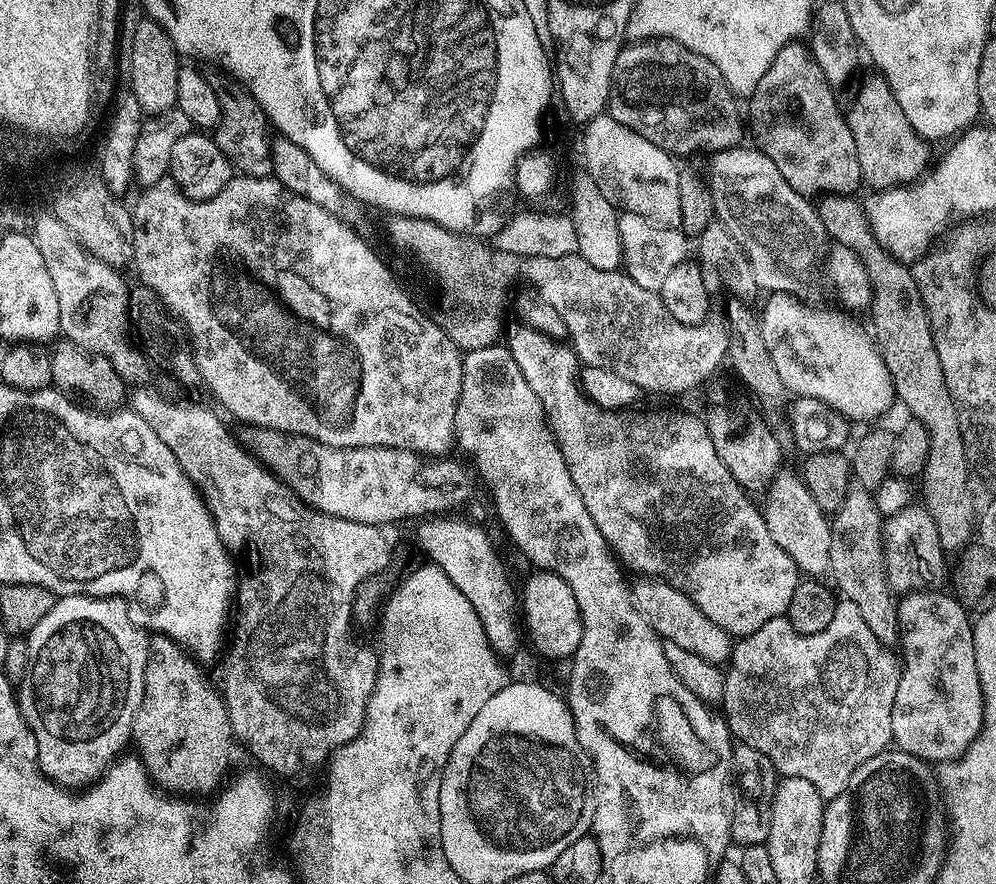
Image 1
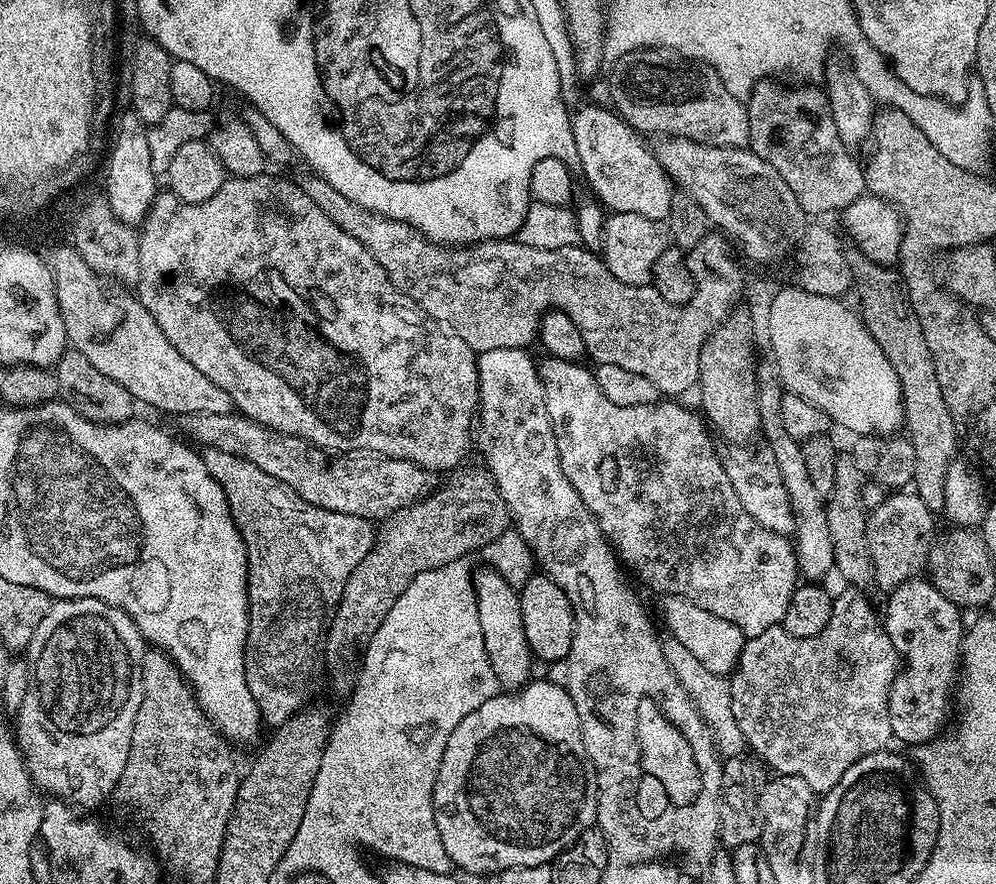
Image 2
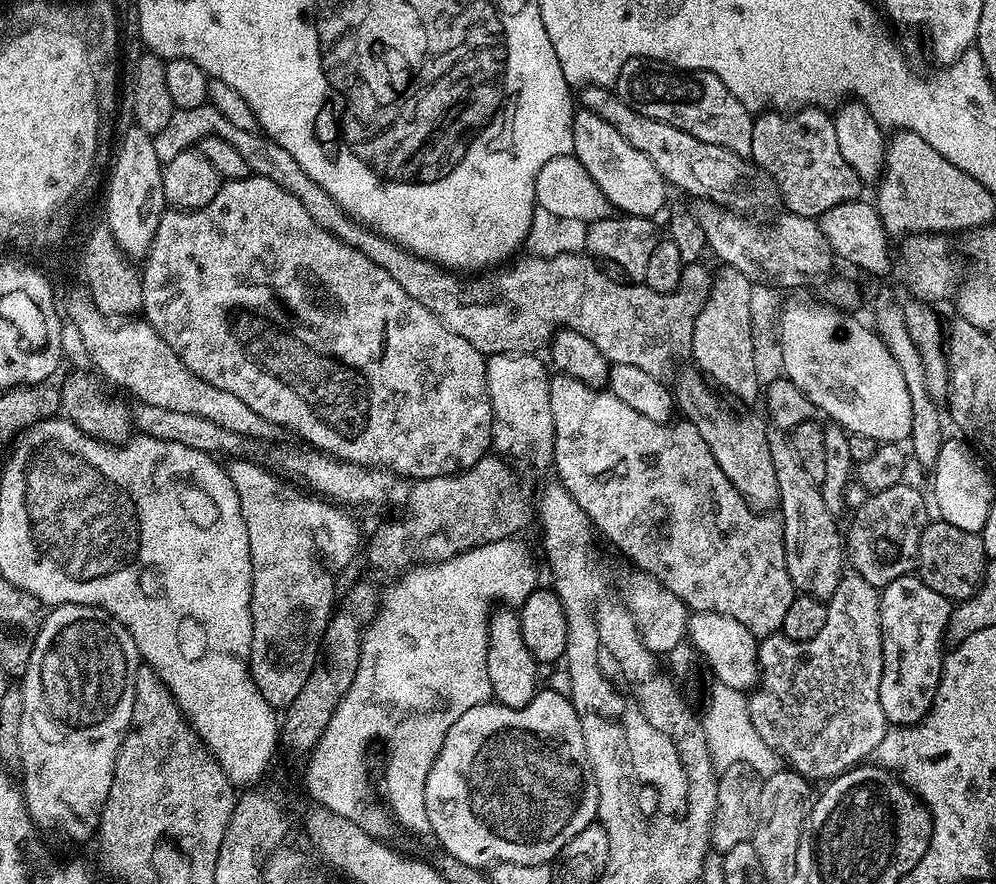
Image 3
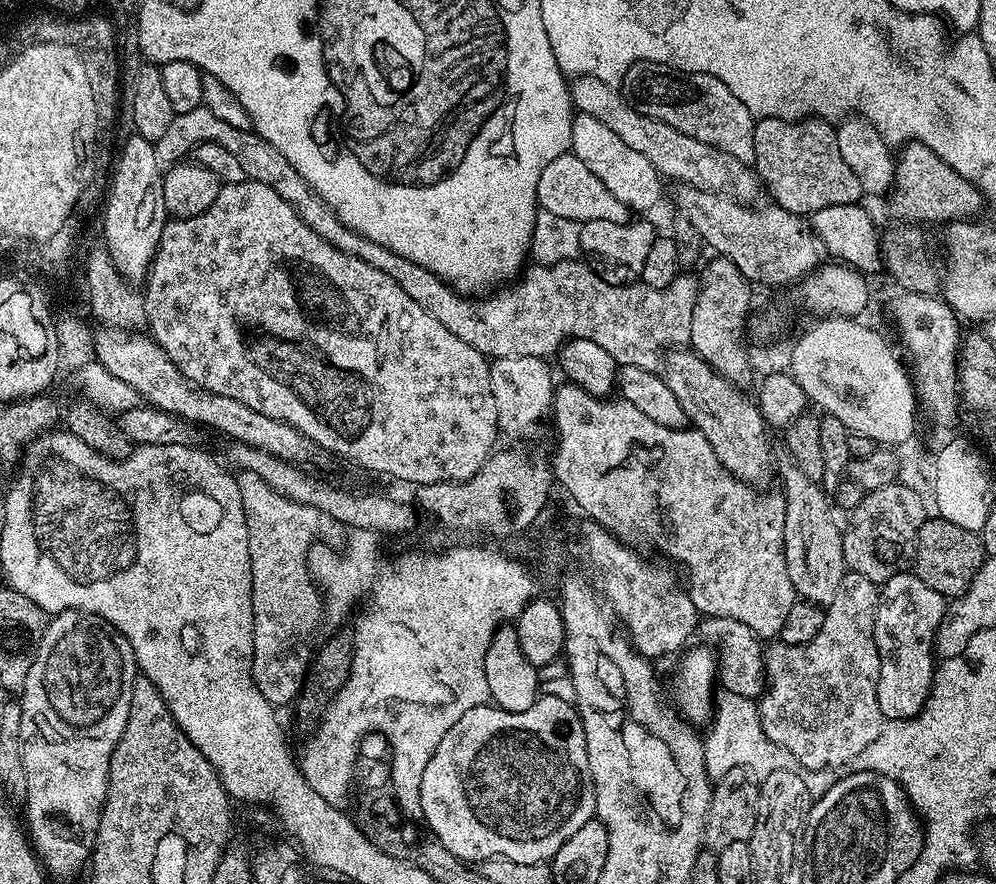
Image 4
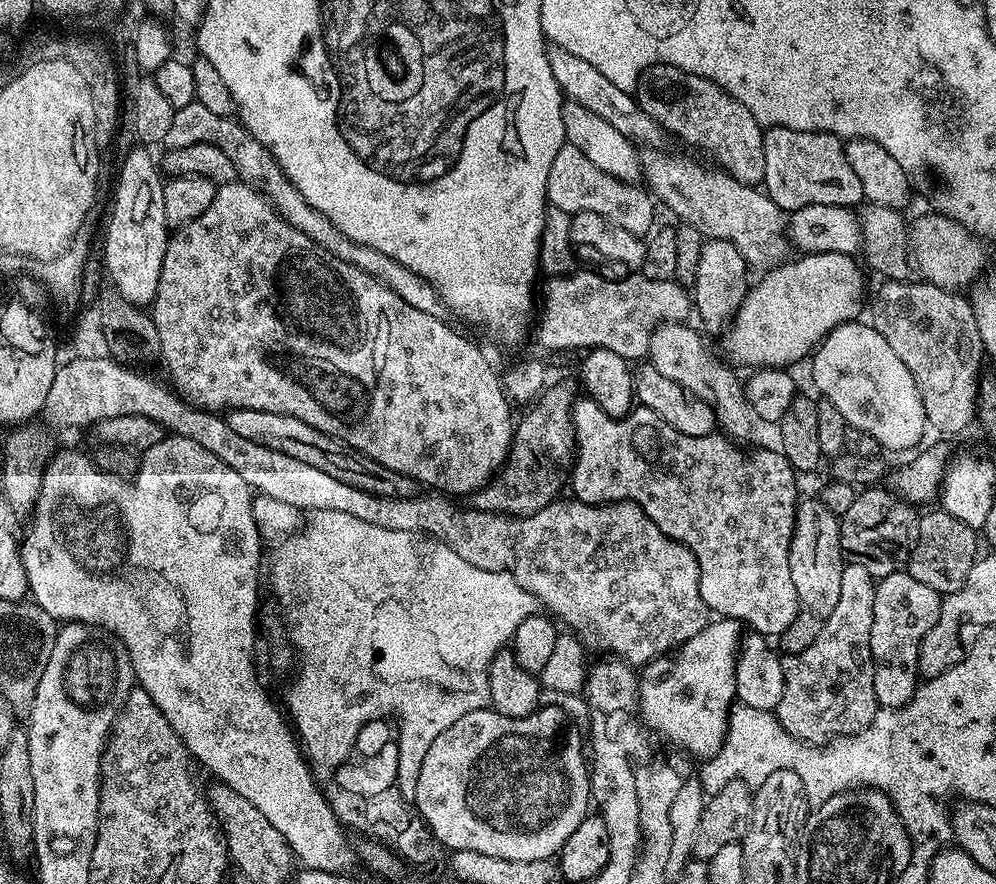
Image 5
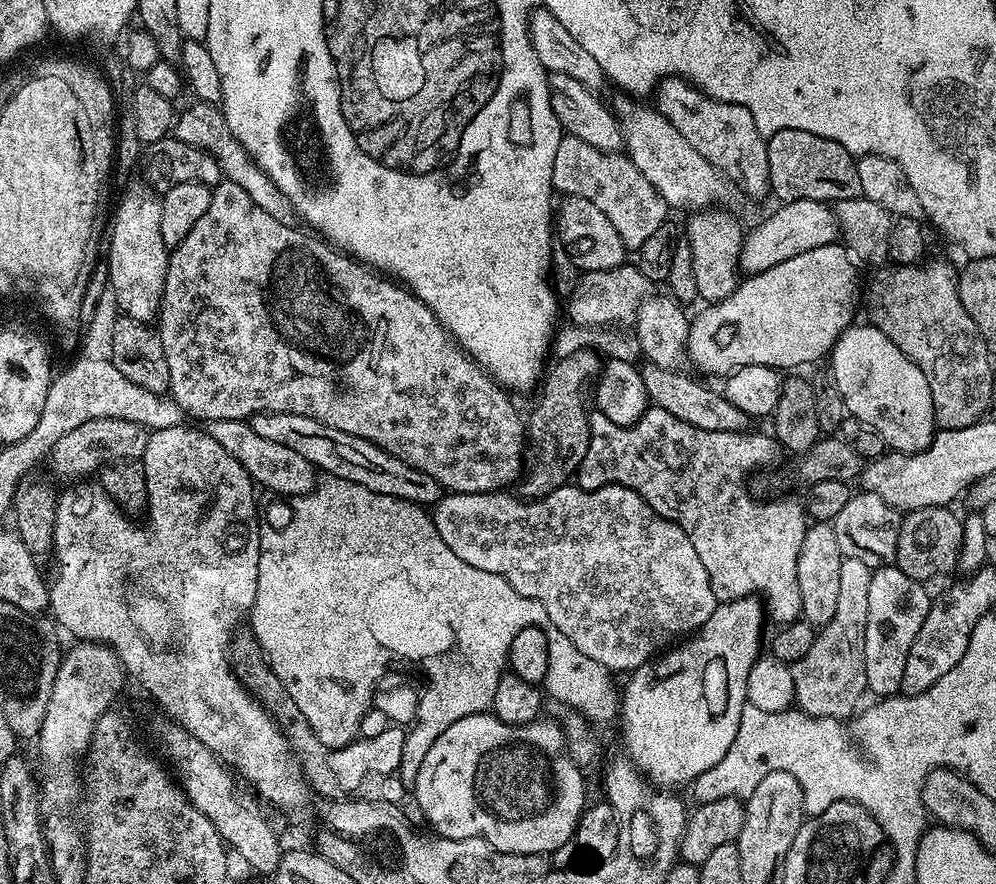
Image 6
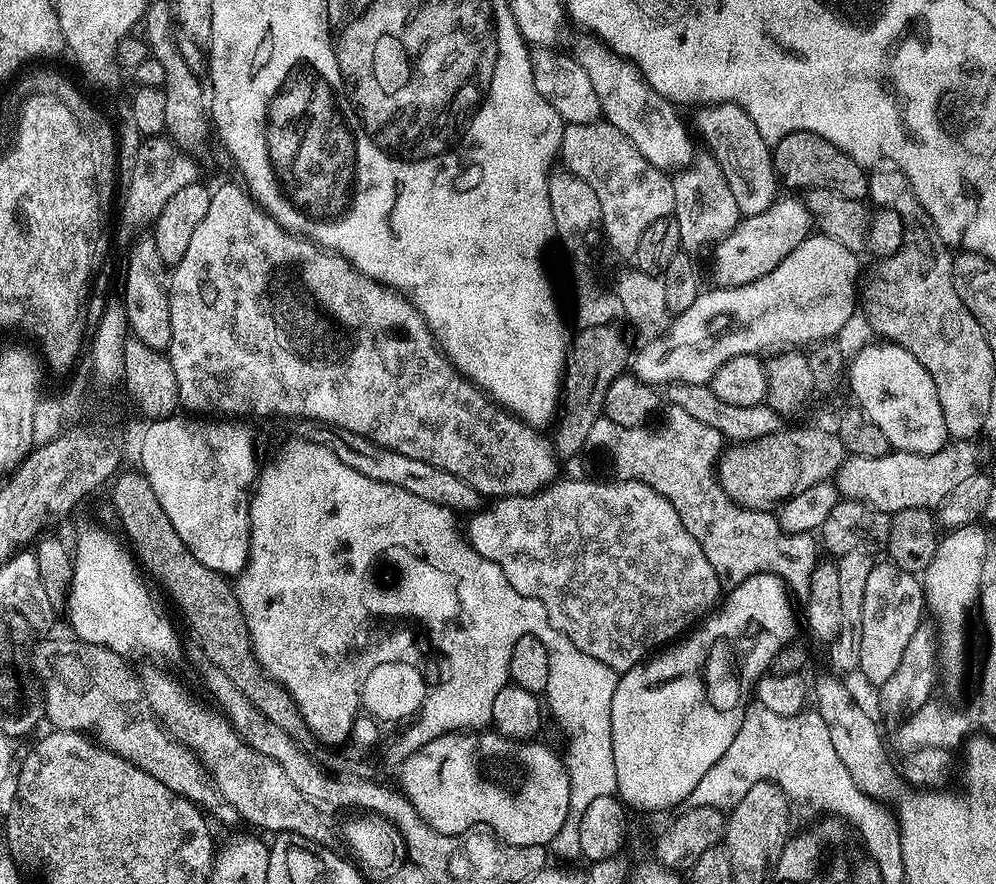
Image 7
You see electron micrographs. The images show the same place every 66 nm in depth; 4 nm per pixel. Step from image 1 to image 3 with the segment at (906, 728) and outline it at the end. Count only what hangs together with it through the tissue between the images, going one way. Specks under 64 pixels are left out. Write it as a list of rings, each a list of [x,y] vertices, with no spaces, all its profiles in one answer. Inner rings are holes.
[[[919,575],[894,578],[880,592],[882,626],[882,682],[878,698],[889,725],[915,726],[932,708],[946,655],[947,622],[953,605],[938,590],[930,590]]]

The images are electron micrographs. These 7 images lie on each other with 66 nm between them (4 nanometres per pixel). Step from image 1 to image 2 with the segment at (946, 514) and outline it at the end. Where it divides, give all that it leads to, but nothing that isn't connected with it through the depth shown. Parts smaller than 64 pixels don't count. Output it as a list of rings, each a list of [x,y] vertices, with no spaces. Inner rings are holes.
[[[855,246],[849,247],[846,255],[852,271],[854,293],[860,299],[858,315],[870,330],[874,342],[882,346],[882,354],[890,358],[890,366],[894,366],[898,382],[902,386],[903,427],[908,439],[912,441],[916,459],[914,491],[922,498],[922,502],[926,502],[933,514],[943,513],[944,483],[948,467],[957,455],[958,433],[950,418],[950,410],[946,410],[942,386],[938,386],[938,374],[934,370],[930,346],[926,346],[922,326],[914,314],[912,303],[908,301],[899,271],[895,267],[866,258],[866,254],[862,254]]]

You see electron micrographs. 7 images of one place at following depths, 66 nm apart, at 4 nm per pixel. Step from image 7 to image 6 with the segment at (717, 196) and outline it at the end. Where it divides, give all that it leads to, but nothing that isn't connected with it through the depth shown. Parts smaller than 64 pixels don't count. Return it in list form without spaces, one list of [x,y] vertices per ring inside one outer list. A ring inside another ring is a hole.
[[[696,210],[691,213],[688,220],[688,233],[686,239],[690,246],[690,258],[694,266],[694,282],[696,295],[701,301],[715,302],[734,294],[736,287],[742,280],[740,270],[740,247],[744,245],[745,229],[740,229],[740,224],[731,216],[728,210]]]

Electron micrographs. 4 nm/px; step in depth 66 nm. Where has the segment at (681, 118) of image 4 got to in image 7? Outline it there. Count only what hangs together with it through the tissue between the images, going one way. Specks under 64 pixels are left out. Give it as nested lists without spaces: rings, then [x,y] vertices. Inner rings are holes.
[[[705,104],[697,107],[695,112],[695,135],[700,135],[708,143],[712,151],[711,159],[726,178],[734,194],[734,202],[738,202],[741,217],[762,214],[778,198],[778,181],[772,161],[772,148],[762,138],[762,134],[758,134],[758,126],[750,114],[746,114],[746,110],[737,104]]]

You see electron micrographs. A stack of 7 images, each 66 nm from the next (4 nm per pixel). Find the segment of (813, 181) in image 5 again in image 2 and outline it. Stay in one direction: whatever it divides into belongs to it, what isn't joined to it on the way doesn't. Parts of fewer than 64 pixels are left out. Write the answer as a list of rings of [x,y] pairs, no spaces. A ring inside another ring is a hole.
[[[780,78],[760,80],[748,95],[746,107],[750,122],[748,147],[754,154],[758,154],[758,158],[770,162],[770,166],[774,166],[778,174],[782,174],[782,182],[790,186],[794,198],[798,198],[798,206],[802,206],[802,210],[809,217],[824,218],[820,216],[827,212],[843,213],[850,206],[850,202],[865,195],[861,161],[856,161],[852,157],[855,156],[853,151],[846,147],[842,138],[838,138],[838,126],[834,126],[834,114],[830,110],[830,102],[823,87],[809,86],[804,82],[785,82]]]

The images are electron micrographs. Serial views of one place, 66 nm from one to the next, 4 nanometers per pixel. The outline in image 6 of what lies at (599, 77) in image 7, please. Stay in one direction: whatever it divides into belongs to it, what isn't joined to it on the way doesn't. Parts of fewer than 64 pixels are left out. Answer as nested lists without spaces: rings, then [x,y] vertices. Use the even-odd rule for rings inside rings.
[[[627,94],[618,95],[610,107],[620,121],[620,133],[624,135],[623,147],[629,160],[646,174],[650,186],[662,194],[669,209],[688,208],[687,210],[708,210],[713,206],[724,206],[734,193],[734,186],[715,168],[709,160],[702,158],[664,115],[655,107],[648,108],[639,99]]]

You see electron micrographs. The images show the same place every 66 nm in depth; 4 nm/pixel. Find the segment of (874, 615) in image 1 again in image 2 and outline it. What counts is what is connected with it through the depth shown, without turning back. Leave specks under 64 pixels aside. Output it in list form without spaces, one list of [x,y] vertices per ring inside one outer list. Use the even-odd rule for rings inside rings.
[[[837,455],[833,490],[826,496],[826,526],[830,526],[830,542],[834,546],[835,571],[840,571],[848,579],[849,585],[860,590],[867,589],[867,584],[873,583],[868,543],[864,540],[868,525],[868,512],[862,502],[865,483],[865,473],[860,472],[858,466],[854,466],[852,455]]]

